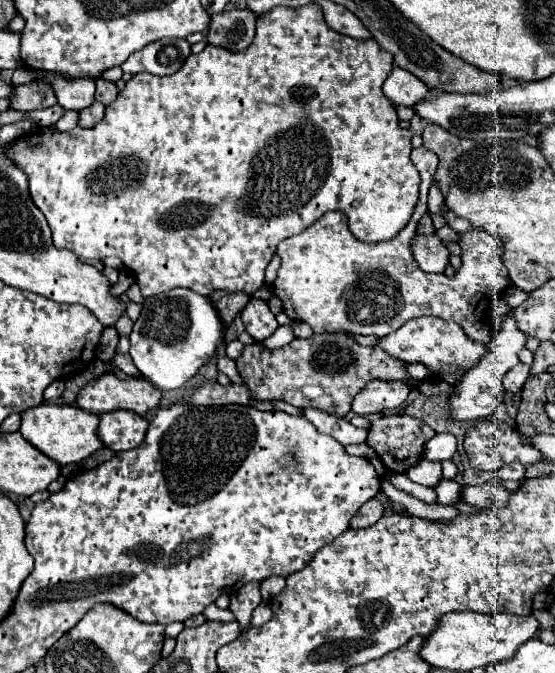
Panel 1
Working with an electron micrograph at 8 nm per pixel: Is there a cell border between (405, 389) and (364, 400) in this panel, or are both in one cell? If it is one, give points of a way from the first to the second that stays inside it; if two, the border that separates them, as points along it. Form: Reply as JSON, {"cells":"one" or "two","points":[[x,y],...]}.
{"cells":"one","points":[[388,395],[380,393]]}

